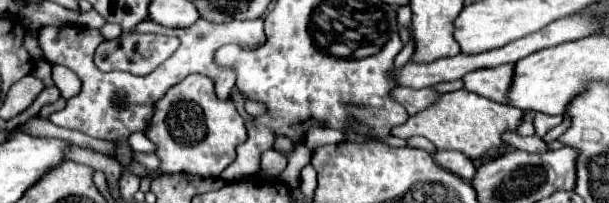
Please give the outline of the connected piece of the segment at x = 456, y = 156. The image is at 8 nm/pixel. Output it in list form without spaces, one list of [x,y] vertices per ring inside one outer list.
[[[437,151],[433,155],[433,159],[437,159],[437,163],[441,163],[441,167],[461,175],[465,181],[471,181],[475,177],[475,173],[477,173],[473,161],[467,159],[465,155],[461,155],[459,151],[451,151],[451,153],[449,151]]]

